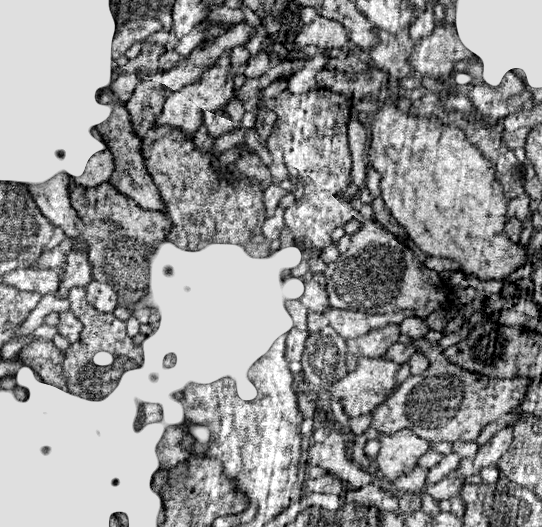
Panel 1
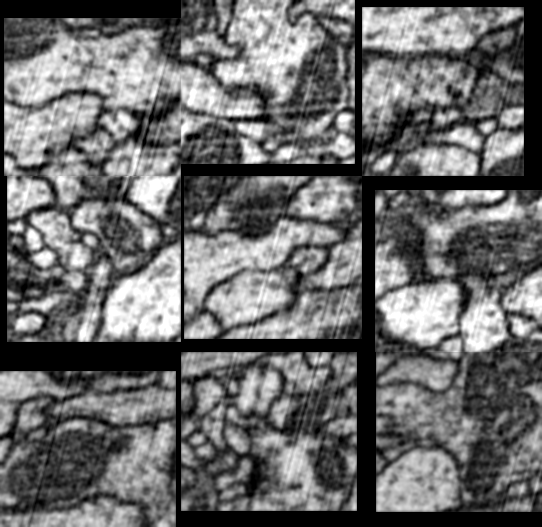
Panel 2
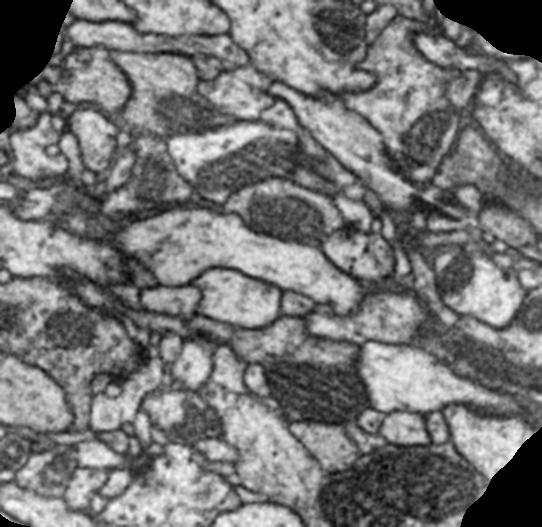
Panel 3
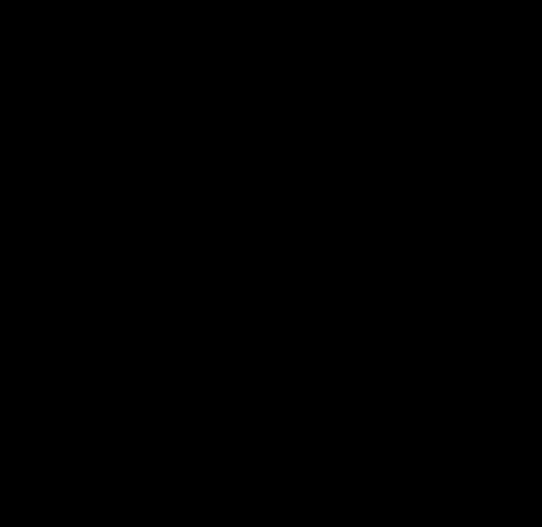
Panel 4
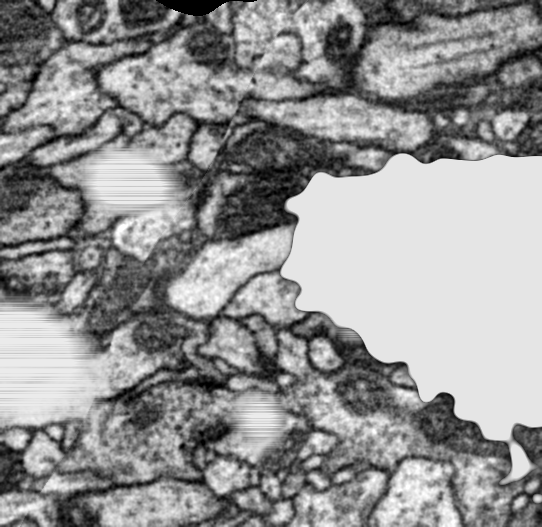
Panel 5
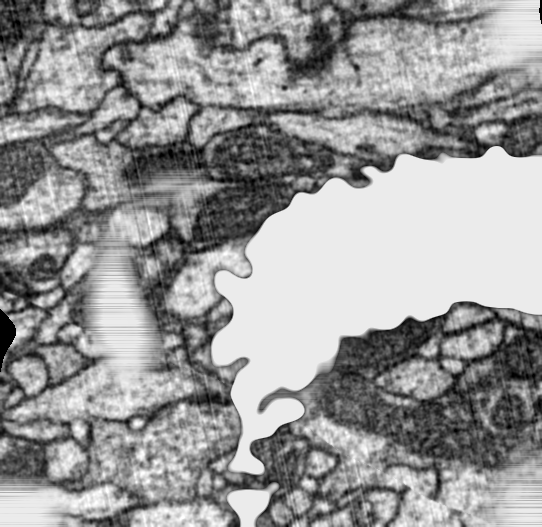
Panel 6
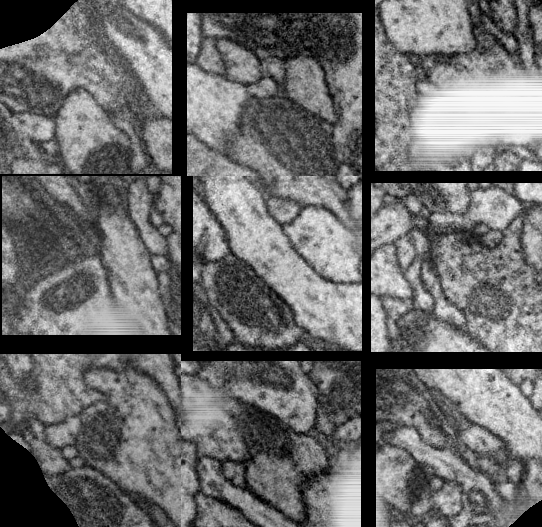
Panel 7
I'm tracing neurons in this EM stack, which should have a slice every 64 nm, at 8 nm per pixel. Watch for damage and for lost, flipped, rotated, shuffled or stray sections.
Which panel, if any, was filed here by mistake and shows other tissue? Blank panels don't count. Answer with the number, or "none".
1

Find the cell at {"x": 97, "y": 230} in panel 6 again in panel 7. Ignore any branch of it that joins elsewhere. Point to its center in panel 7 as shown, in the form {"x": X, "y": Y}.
{"x": 356, "y": 427}

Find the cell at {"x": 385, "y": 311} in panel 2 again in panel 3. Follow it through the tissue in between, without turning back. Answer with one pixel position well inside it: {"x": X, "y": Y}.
{"x": 410, "y": 378}

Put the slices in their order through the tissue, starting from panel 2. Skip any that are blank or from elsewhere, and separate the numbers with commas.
2, 3, 7, 5, 6

